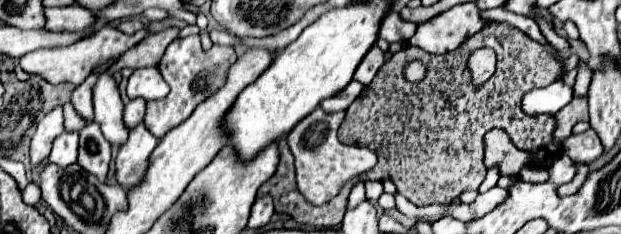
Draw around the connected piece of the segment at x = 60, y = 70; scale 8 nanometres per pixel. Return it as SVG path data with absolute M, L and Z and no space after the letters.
M104 24L102 28L98 28L90 38L82 38L74 44L70 44L68 48L56 48L56 50L36 50L36 52L30 52L30 54L24 54L20 58L20 68L26 72L26 74L34 74L50 84L64 84L64 82L70 82L74 86L78 86L80 82L84 82L84 78L92 72L92 68L112 60L112 58L118 58L122 56L126 50L134 48L144 36L148 36L148 30L140 30L132 36L116 30L114 26L110 24Z

